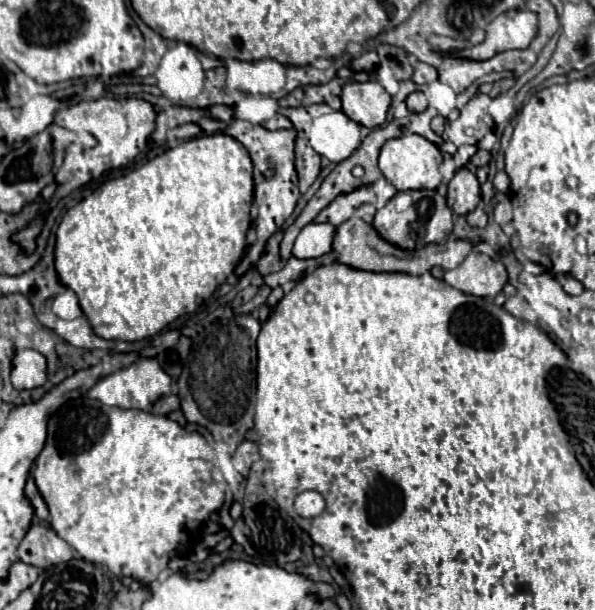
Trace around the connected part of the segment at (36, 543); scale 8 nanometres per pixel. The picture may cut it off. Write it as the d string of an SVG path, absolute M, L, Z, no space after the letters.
M33 524L17 550L19 558L25 564L31 564L41 570L49 570L59 562L69 562L73 558L71 546L61 540L45 524Z

